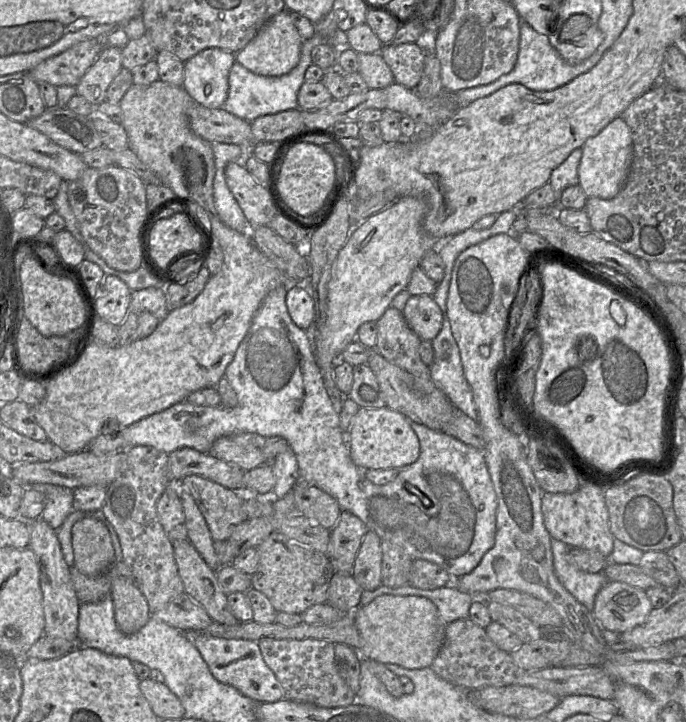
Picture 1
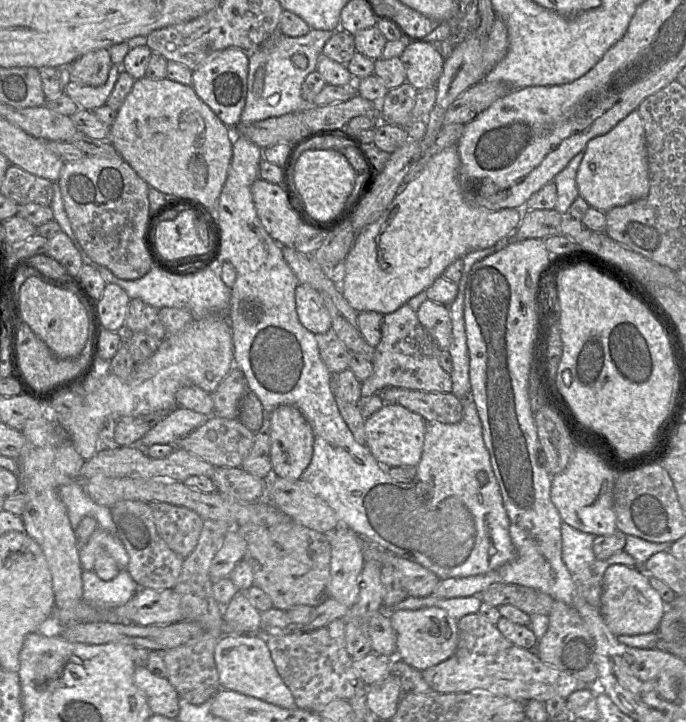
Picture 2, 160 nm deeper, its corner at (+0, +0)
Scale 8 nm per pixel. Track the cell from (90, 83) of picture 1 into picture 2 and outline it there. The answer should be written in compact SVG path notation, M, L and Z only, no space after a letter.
M113 64L109 70L108 79L104 85L93 87L70 81L64 87L63 92L80 108L94 111L96 108L106 104L121 71L121 66Z

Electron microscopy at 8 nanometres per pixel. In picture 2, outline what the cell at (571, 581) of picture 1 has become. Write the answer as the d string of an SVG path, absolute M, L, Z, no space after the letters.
M561 523L561 557L571 575L590 569L597 576L603 577L606 569L614 564L635 566L636 560L621 550L606 560L598 560L592 550L595 535L581 532L570 525Z

